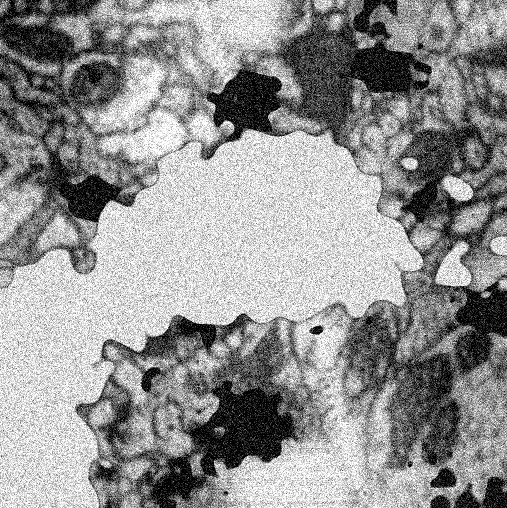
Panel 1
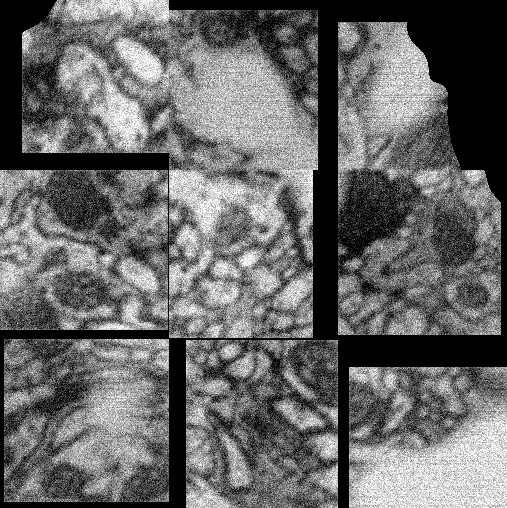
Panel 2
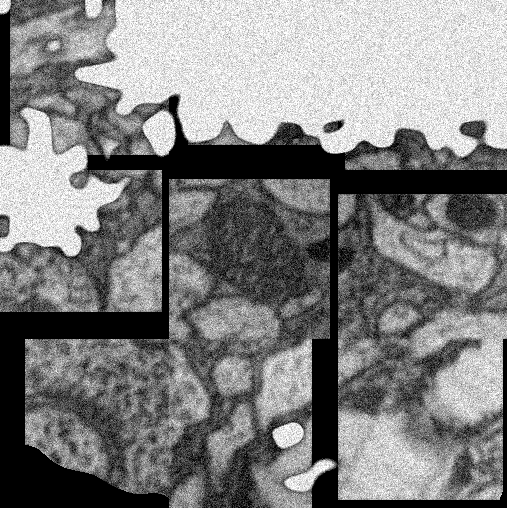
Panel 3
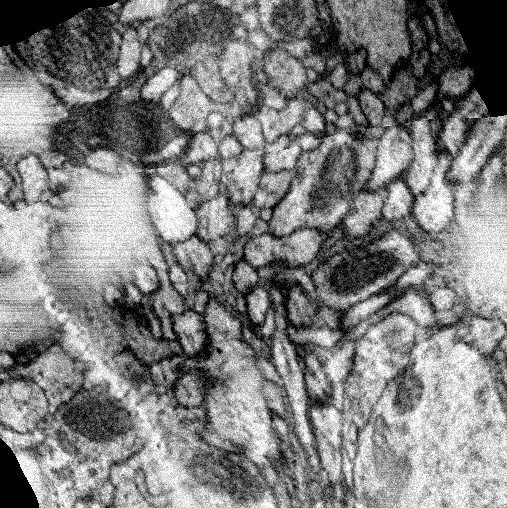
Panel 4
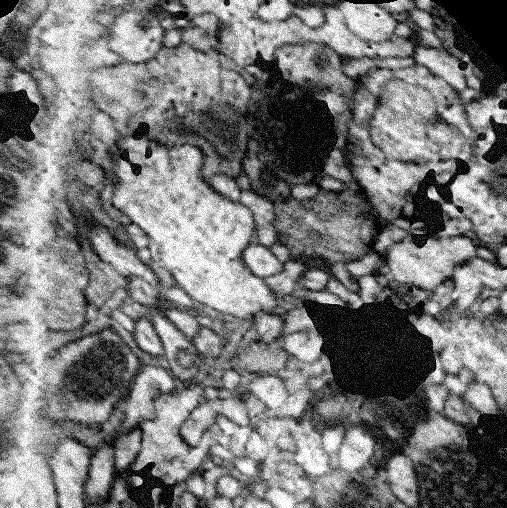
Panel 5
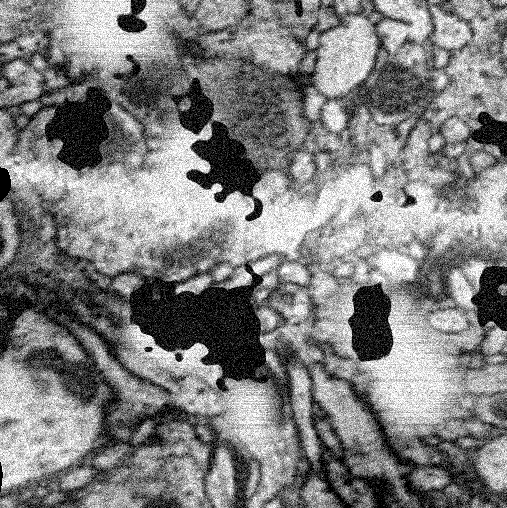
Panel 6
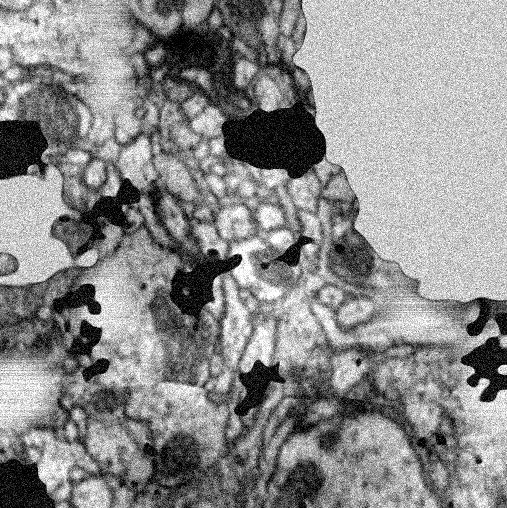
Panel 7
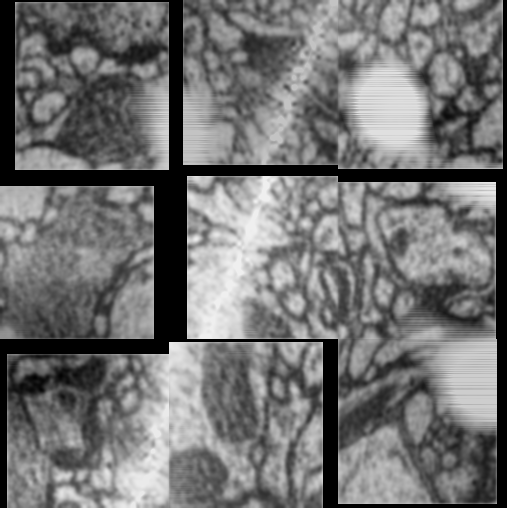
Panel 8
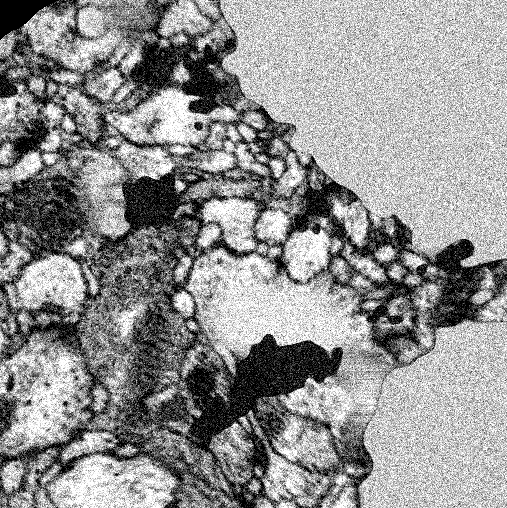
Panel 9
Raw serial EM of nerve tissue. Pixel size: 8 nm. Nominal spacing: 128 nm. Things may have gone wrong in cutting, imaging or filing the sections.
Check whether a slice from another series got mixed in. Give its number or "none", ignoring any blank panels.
3

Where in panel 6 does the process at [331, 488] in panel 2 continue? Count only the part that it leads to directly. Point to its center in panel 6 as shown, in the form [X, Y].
[320, 505]

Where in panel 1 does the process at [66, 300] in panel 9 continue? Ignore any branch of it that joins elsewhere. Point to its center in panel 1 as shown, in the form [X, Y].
[162, 140]

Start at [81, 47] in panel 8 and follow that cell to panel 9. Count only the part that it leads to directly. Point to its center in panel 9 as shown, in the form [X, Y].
[5, 180]

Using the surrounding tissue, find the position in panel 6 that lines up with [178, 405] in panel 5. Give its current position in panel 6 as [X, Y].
[313, 337]

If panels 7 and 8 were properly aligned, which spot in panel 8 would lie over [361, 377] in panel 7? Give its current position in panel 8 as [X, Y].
[404, 371]

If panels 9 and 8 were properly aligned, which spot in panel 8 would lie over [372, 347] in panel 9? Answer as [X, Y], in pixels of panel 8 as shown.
[261, 429]

